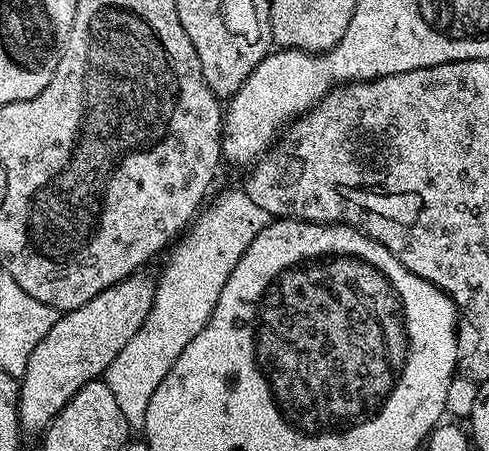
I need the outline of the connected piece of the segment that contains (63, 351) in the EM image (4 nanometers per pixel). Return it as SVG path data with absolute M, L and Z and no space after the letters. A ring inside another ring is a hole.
M138 273L111 285L111 289L103 289L103 293L91 297L87 305L58 314L55 325L51 325L51 333L35 345L31 361L27 361L25 376L19 381L22 432L44 432L84 383L104 376L111 361L119 357L123 345L127 345L147 321L156 292L156 282L148 279L145 273Z

